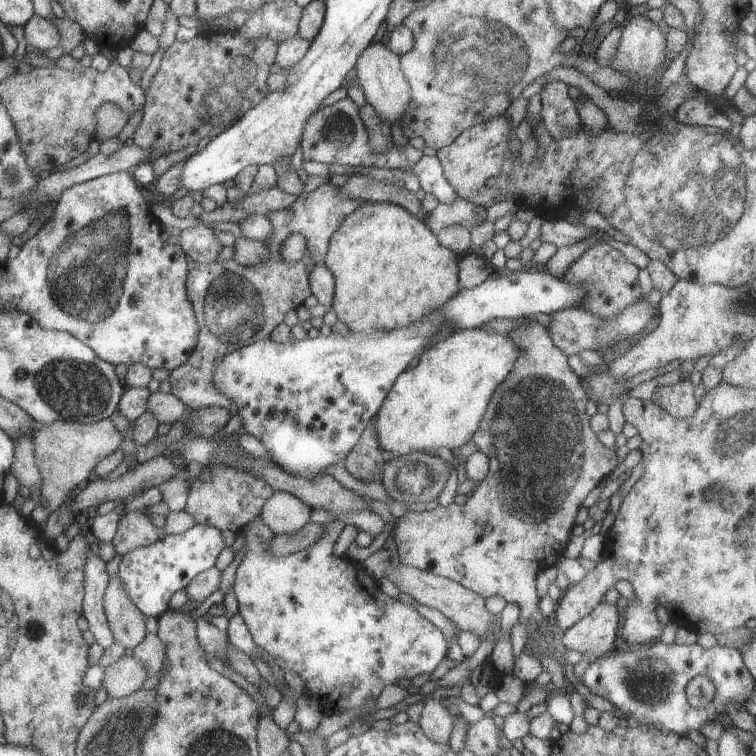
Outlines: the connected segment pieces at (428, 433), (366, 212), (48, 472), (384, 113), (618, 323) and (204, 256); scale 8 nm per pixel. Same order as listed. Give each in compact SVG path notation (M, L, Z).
M478 328L456 331L447 339L434 343L397 378L380 412L376 414L373 427L381 450L401 457L414 452L432 454L432 450L437 451L440 446L454 451L454 448L468 444L472 434L481 428L484 410L489 406L495 389L509 376L519 354L520 350L509 334L493 334Z
M363 202L330 237L324 261L335 278L331 308L337 320L346 324L352 333L374 329L391 331L414 325L461 292L462 257L442 246L424 220L405 208L390 203Z
M111 419L95 423L56 421L49 425L35 422L31 439L35 446L36 466L41 474L40 494L47 507L51 511L60 509L70 492L88 480L95 466L120 448L122 437L114 430Z
M372 41L369 48L361 54L357 61L355 74L359 86L370 103L381 115L381 119L390 126L394 122L400 122L404 114L408 114L412 102L412 87L403 70L400 70L400 56L390 50L387 44L381 41Z
M640 300L635 305L625 308L616 317L606 320L592 318L581 314L579 308L557 310L550 314L550 324L547 327L552 343L567 357L579 355L581 350L602 352L608 346L621 340L632 338L646 328L646 324L659 316L659 306L654 306L647 300Z
M204 223L184 229L180 234L179 246L192 264L216 262L223 248L214 230Z

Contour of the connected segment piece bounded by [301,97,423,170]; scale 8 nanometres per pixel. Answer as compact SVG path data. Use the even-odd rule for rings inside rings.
M346 97L338 102L320 108L315 113L303 133L301 142L304 161L317 163L342 164L342 166L377 166L378 168L391 168L406 170L422 158L423 152L412 147L408 141L403 147L392 142L385 151L375 153L370 144L369 131L361 118L360 108Z

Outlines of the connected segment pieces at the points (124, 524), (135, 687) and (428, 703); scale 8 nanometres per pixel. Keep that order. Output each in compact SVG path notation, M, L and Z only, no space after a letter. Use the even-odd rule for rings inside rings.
M129 511L120 517L116 536L111 543L122 556L137 548L150 546L165 535L164 530L158 528L149 515L142 511Z
M124 655L105 668L102 688L108 698L119 699L138 691L147 678L146 667L139 660Z
M426 696L419 725L428 740L448 745L454 721L453 714L442 704L442 701Z

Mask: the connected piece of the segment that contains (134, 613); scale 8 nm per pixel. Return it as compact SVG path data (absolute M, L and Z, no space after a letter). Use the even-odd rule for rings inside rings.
M119 577L109 580L103 605L115 642L125 650L134 650L147 635L145 616L127 596L124 583Z

